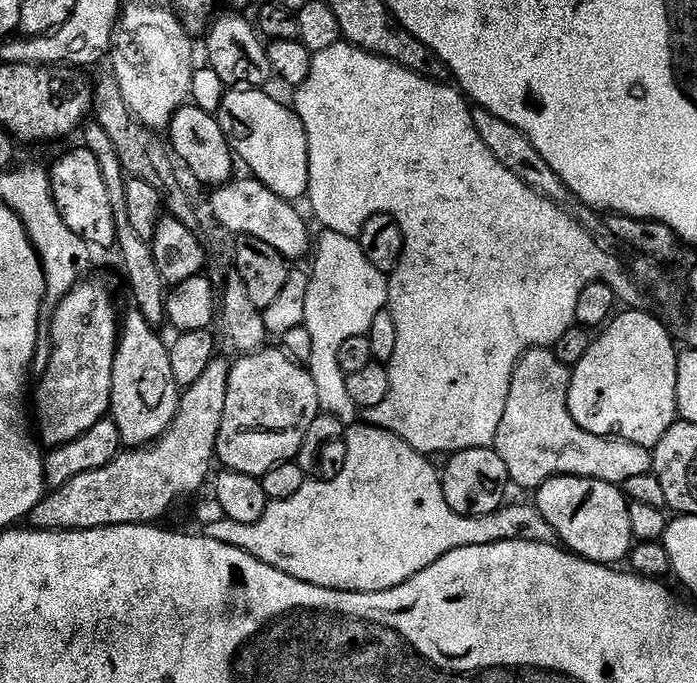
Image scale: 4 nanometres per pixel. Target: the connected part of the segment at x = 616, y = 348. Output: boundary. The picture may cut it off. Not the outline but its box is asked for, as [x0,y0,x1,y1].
[566,310,678,446]

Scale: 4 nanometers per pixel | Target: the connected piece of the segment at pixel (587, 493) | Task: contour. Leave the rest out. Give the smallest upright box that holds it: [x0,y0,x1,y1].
[534,476,634,565]

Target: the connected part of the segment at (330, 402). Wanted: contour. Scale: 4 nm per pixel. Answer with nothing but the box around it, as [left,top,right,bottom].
[303,229,385,426]

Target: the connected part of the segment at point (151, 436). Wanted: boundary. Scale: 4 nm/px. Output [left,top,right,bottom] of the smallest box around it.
[110,310,182,446]

